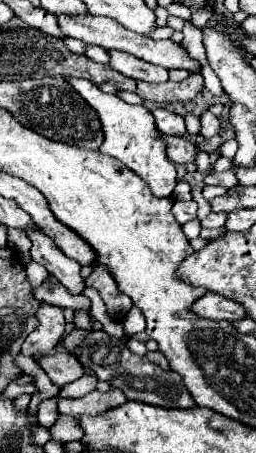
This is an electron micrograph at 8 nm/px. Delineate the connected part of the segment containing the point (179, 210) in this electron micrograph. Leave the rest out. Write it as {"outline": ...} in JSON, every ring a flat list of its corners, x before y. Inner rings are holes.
{"outline":[[175,201,173,215,183,225,183,223,187,223,187,221,197,217,197,203,195,201]]}

